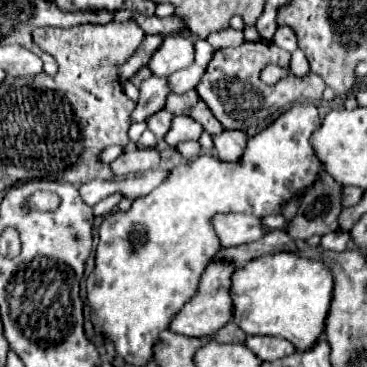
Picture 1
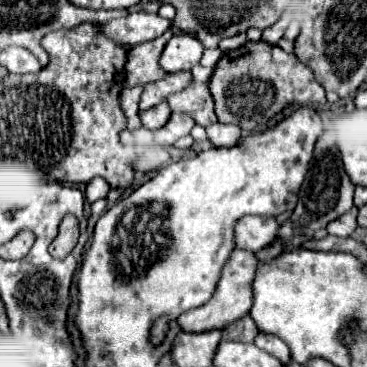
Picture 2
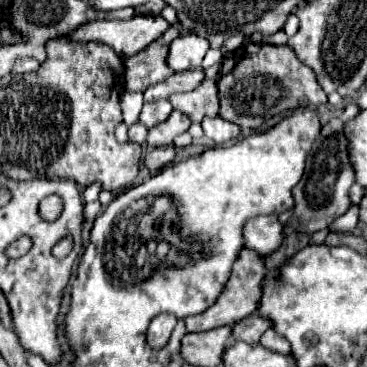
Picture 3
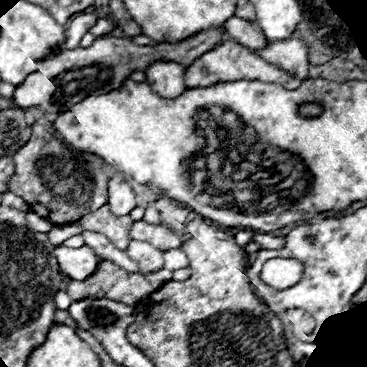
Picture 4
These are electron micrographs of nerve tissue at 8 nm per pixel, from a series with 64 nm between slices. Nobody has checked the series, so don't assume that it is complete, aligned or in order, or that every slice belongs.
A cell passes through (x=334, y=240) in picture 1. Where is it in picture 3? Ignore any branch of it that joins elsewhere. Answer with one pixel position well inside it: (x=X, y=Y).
(x=349, y=220)

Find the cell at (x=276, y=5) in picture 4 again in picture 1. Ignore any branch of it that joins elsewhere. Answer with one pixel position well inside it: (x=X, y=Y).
(x=228, y=366)

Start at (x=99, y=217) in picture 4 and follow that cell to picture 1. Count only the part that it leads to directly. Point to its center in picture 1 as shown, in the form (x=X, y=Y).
(x=191, y=104)

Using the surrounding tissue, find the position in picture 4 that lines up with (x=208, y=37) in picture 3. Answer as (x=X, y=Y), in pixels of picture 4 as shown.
(x=56, y=257)

